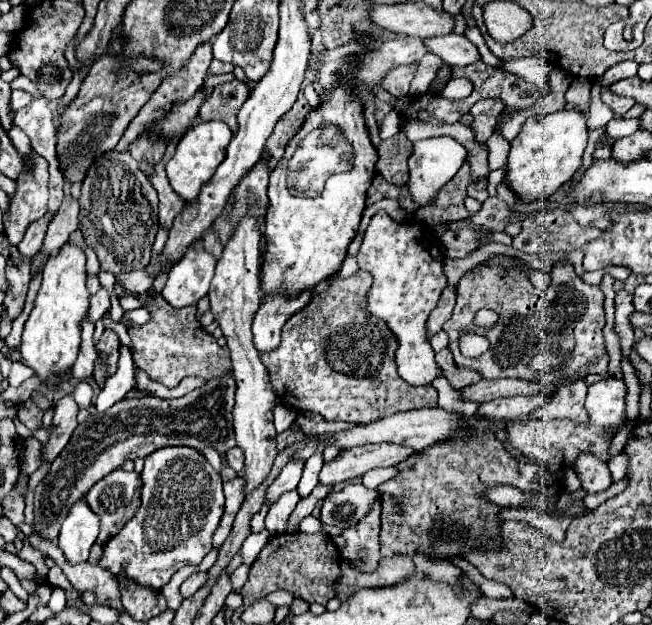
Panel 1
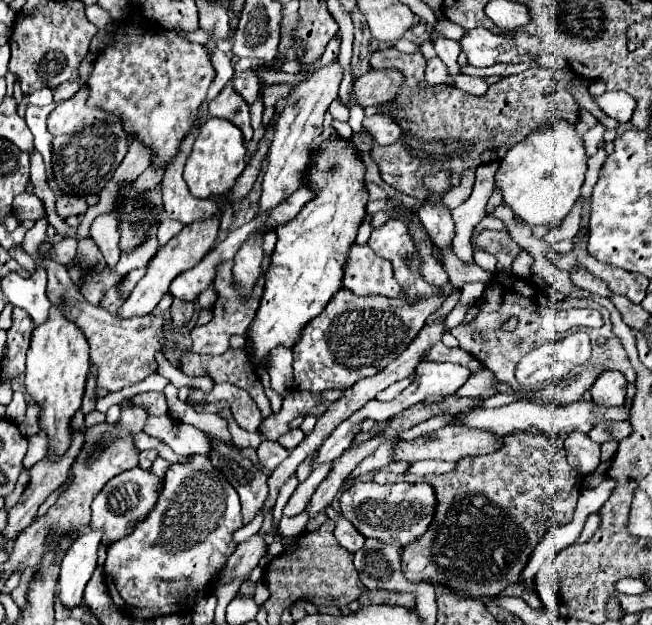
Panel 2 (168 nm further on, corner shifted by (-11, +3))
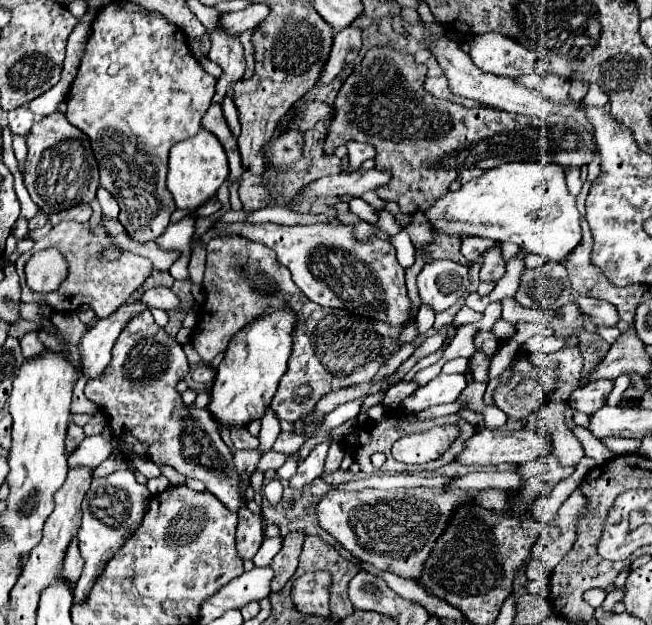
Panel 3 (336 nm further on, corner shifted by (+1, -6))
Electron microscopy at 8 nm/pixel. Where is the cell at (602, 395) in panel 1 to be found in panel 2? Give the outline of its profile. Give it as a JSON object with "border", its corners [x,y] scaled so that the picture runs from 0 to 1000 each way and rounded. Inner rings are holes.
{"border":[[[926,594],[908,616],[908,638],[914,648],[929,648],[929,651],[954,648],[960,638],[960,616],[963,613],[954,597]]]}

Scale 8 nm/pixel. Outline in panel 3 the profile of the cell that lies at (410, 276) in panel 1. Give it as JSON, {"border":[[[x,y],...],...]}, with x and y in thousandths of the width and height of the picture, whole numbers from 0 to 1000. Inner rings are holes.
{"border":[[[675,598],[666,608],[660,608],[650,618],[641,618],[638,627],[623,634],[613,650],[620,656],[644,659],[666,646],[687,646],[702,637],[702,630],[715,621],[715,602],[712,598]]]}

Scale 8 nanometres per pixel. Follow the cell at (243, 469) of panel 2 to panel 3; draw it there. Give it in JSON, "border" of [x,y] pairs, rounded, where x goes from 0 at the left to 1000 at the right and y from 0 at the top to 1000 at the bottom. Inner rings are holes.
{"border":[[[221,496],[221,502],[199,512],[196,522],[187,528],[187,534],[181,538],[172,557],[169,582],[160,589],[156,598],[135,608],[129,630],[135,640],[147,643],[150,650],[160,650],[160,659],[169,666],[169,685],[175,698],[178,701],[187,698],[187,704],[199,714],[202,723],[215,726],[218,733],[230,733],[239,742],[242,739],[261,742],[288,765],[310,768],[316,774],[316,784],[325,787],[350,816],[362,822],[368,810],[377,806],[377,797],[368,790],[368,778],[371,778],[368,755],[359,746],[353,717],[340,707],[334,694],[334,678],[325,669],[325,662],[316,653],[304,656],[294,650],[282,650],[276,630],[267,624],[270,611],[279,608],[285,598],[288,598],[288,579],[279,554],[270,544],[264,544],[252,531],[252,525],[239,518],[239,512],[227,496]]]}

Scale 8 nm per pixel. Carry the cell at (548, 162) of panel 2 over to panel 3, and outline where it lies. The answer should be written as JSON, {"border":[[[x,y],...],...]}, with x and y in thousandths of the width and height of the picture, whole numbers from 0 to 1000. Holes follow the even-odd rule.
{"border":[[[779,259],[745,272],[736,285],[712,294],[702,307],[687,307],[660,336],[653,336],[663,365],[699,378],[742,378],[761,387],[788,387],[807,403],[831,406],[840,416],[865,419],[868,410],[890,387],[890,342],[883,333],[883,317],[871,307],[868,278],[853,262],[828,266],[828,259]]]}

